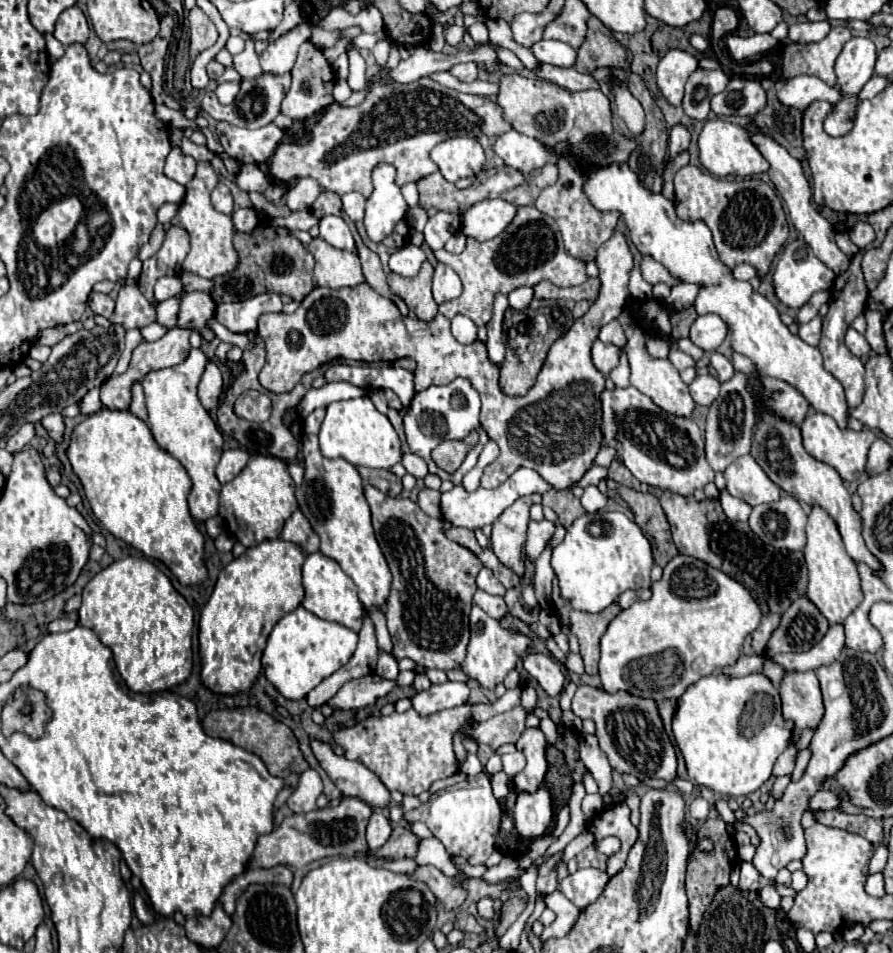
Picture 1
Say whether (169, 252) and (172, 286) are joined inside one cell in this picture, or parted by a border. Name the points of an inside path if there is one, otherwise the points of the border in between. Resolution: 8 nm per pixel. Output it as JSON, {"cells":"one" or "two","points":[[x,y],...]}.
{"cells":"two","points":[[154,301],[153,292],[155,284],[157,283],[157,280],[159,280],[159,278],[162,278],[165,275],[180,277]]}

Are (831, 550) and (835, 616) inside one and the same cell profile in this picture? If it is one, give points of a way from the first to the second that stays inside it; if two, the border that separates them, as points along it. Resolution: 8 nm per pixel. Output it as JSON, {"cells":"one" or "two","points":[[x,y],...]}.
{"cells":"one","points":[[833,583]]}

